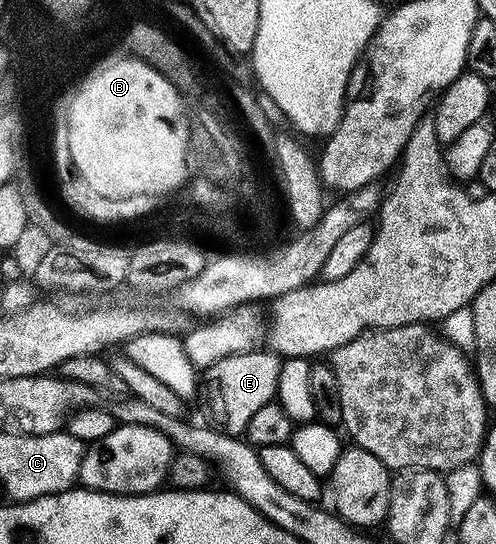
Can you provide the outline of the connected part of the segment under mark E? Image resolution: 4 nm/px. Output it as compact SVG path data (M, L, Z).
M271 350L260 351L230 354L214 362L214 366L203 369L202 396L204 392L208 412L212 415L211 423L228 436L243 437L250 426L250 418L254 418L259 407L276 400L281 357Z

